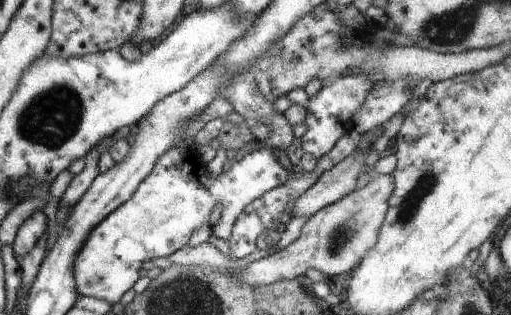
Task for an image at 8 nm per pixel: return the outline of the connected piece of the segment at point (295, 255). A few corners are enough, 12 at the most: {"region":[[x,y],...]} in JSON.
{"region":[[391,174],[310,216],[296,241],[236,271],[268,286],[352,272],[376,244]]}

